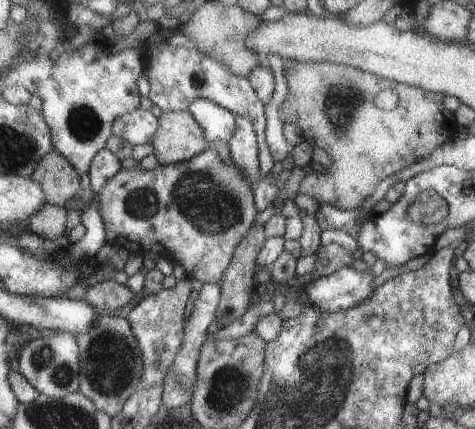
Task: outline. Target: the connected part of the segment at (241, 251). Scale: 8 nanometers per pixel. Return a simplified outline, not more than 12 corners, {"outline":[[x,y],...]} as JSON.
{"outline":[[255,219],[218,283],[210,325],[219,334],[239,320],[254,293],[265,223]]}

